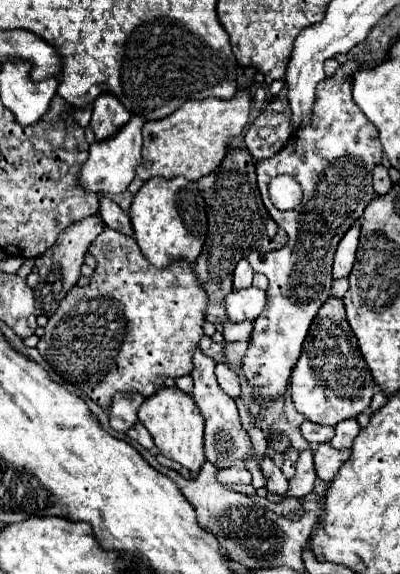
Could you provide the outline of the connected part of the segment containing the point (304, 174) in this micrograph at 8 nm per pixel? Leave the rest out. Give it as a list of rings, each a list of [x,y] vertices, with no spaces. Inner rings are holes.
[[[345,63],[333,77],[323,79],[315,91],[313,123],[295,131],[291,141],[277,155],[257,165],[257,187],[265,209],[273,221],[289,233],[289,243],[283,249],[253,251],[247,255],[253,271],[263,273],[269,279],[267,305],[253,321],[249,349],[241,359],[241,371],[253,389],[255,403],[261,409],[267,409],[271,401],[277,401],[287,391],[307,331],[325,299],[331,297],[335,249],[341,237],[363,215],[365,207],[375,197],[371,171],[381,163],[383,151],[377,139],[377,127],[365,119],[351,99],[349,75],[357,69],[357,63]],[[281,173],[297,177],[303,189],[299,211],[279,211],[269,199],[269,183]]]

